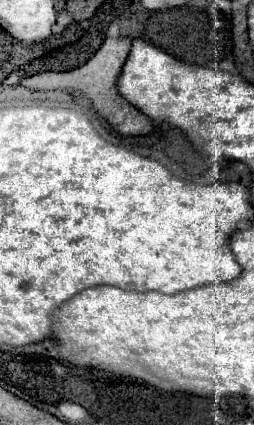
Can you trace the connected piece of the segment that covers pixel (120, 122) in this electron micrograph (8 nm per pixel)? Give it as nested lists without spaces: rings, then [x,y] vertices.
[[[124,36],[106,38],[104,44],[100,46],[100,50],[84,66],[70,70],[70,72],[40,72],[36,76],[20,80],[20,84],[26,88],[32,88],[32,90],[58,90],[58,88],[80,90],[94,102],[94,108],[98,110],[98,114],[104,116],[120,134],[124,134],[124,136],[150,134],[154,130],[154,122],[146,114],[142,114],[138,108],[134,108],[130,102],[126,102],[118,94],[118,88],[116,88],[122,66],[130,54],[130,46],[132,46],[132,38],[124,38]]]

